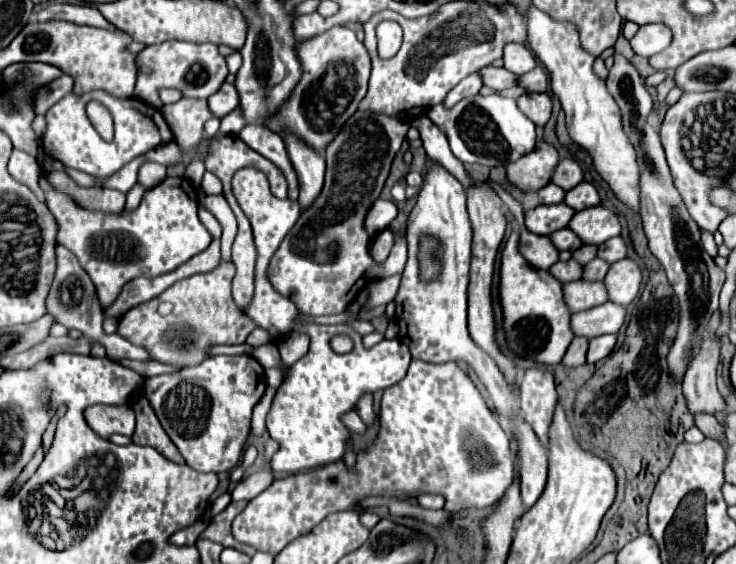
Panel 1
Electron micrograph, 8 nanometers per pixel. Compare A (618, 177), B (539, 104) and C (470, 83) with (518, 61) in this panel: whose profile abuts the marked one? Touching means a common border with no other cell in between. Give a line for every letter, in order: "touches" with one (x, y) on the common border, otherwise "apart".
A: touches (533, 52)
B: apart
C: apart

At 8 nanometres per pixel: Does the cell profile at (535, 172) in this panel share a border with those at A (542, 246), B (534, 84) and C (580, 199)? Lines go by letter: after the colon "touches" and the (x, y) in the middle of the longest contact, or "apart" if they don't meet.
A: apart
B: apart
C: apart

